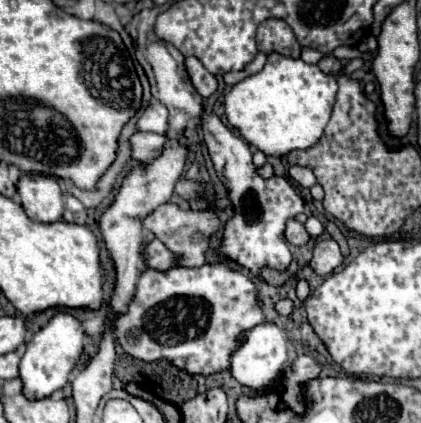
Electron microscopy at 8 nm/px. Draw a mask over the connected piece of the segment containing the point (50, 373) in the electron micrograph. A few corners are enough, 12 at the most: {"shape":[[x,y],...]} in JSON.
{"shape":[[58,312],[20,362],[24,394],[64,388],[84,338],[76,316]]}

